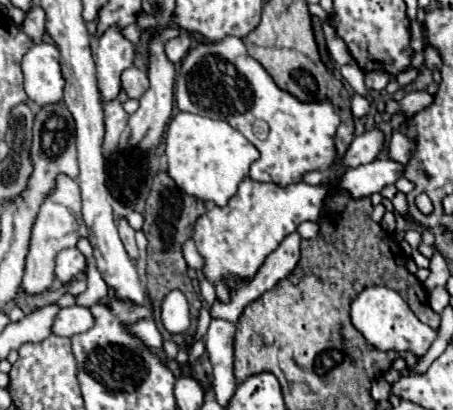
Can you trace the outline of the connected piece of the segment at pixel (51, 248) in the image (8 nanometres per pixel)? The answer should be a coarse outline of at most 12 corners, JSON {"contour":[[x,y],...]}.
{"contour":[[58,176],[32,228],[22,292],[44,294],[56,256],[86,236],[76,180]]}

